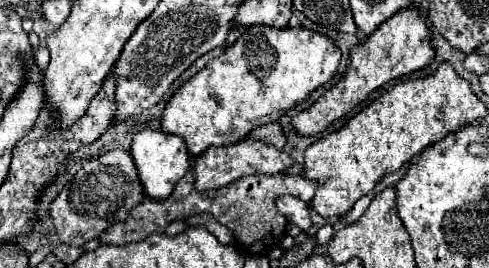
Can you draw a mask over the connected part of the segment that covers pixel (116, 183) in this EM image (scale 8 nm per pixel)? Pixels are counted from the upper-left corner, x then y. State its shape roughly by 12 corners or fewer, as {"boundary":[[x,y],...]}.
{"boundary":[[130,149],[86,161],[50,203],[82,247],[146,199]]}

